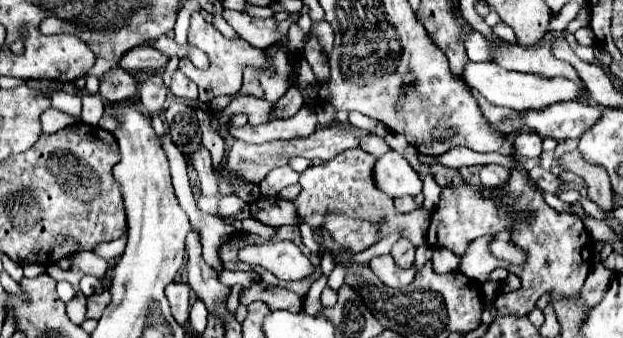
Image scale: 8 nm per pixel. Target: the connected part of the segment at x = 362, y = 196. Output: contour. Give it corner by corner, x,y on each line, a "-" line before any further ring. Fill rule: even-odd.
349,149
333,160
323,162
320,165
310,166
309,169
303,171
303,181
301,183
301,193
293,201
284,202
284,200
267,199
261,197
255,205
251,205
251,213
255,219
259,219
261,223
279,227
279,225
295,225
297,223
297,215
303,217
311,227
321,227
323,225
323,213
327,209
333,211
349,211
349,215
359,215
363,219
369,221
385,221
383,223
383,233
381,237
389,235
391,231
401,229
403,237
413,239
415,247
425,243
425,231
429,227
429,211
425,209
417,209
411,213
397,213
393,207
393,201
389,195
385,195
373,179
373,167
375,167
375,155
365,153
363,149

